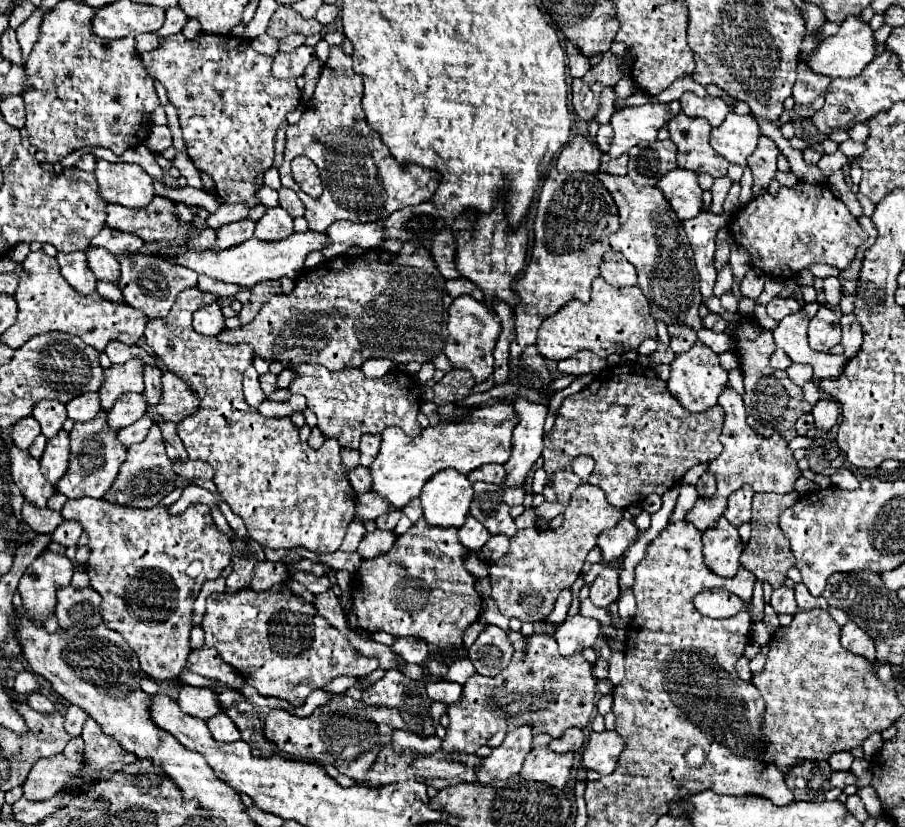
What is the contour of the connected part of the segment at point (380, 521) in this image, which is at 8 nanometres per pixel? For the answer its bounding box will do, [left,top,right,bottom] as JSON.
[375,511,401,531]

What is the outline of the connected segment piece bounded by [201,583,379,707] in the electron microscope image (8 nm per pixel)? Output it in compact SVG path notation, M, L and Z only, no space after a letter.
M279 583L277 587L269 591L253 591L253 589L239 589L235 593L213 593L207 597L207 611L203 615L203 631L205 631L205 645L213 647L221 661L233 665L241 677L247 681L247 685L255 687L259 695L263 697L279 697L289 701L293 707L301 707L309 693L315 689L321 689L331 679L344 675L361 679L378 668L376 658L361 655L347 637L343 637L335 627L325 623L317 613L313 615L301 615L287 609L285 603L291 603L291 599L303 599L293 595L285 583Z

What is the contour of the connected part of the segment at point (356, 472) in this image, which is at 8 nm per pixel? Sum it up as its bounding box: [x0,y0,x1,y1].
[349,465,373,495]

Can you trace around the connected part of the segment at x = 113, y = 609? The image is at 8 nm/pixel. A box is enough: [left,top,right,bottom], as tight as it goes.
[61,499,231,681]

